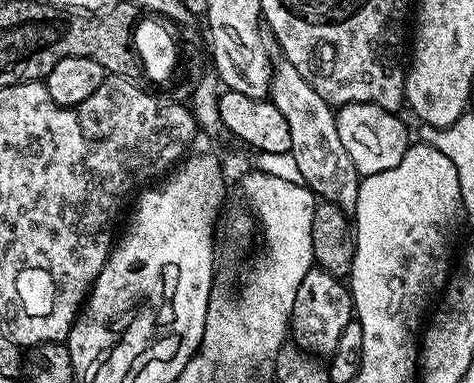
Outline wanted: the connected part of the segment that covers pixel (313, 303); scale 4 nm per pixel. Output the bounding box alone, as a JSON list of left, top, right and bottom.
[289,267,353,359]

